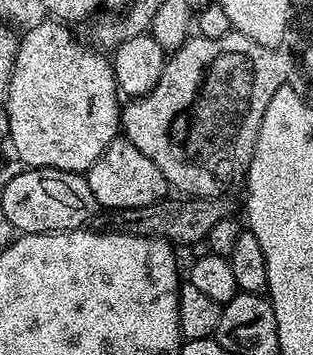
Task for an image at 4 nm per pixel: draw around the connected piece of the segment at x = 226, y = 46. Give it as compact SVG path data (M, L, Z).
M232 31L223 38L203 38L199 34L193 34L183 46L175 49L166 59L163 74L156 86L146 96L130 99L122 107L119 128L124 139L129 140L135 146L139 146L139 150L143 150L143 154L147 154L147 158L151 158L151 162L155 162L155 166L159 166L159 170L163 174L163 178L169 183L170 189L176 190L178 188L179 191L185 192L181 194L189 198L224 197L228 193L225 192L228 188L235 187L240 180L242 183L248 177L251 158L257 150L259 126L263 126L263 114L267 114L267 105L271 103L271 98L275 98L275 90L286 87L290 83L289 75L292 72L293 64L289 61L289 56L285 50L259 46L259 42L251 42L251 38L247 38L242 32Z

